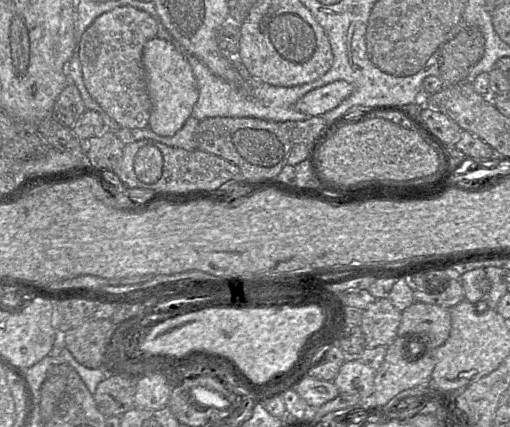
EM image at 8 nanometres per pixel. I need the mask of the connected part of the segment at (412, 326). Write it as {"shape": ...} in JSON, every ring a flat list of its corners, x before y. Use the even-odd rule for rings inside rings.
{"shape":[[414,302,402,311,397,336,406,337,405,351,409,349,414,356,420,356,420,350,433,350,441,346,449,337,451,329,449,309],[417,342,420,343,420,350]]}

